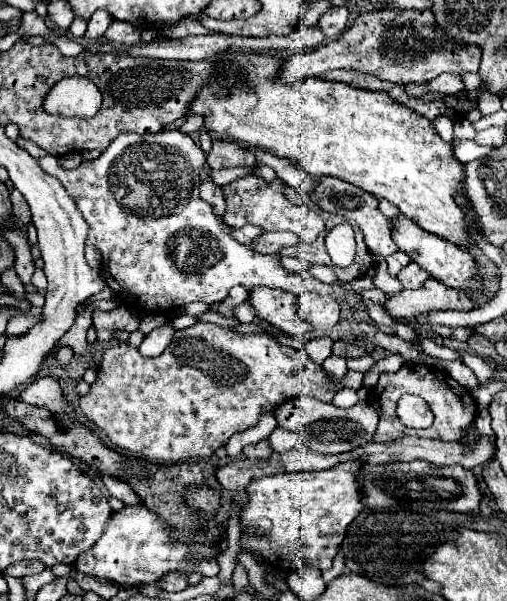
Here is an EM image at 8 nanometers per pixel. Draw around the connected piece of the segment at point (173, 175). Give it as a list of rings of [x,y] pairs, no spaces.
[[[176,129],[160,131],[154,135],[136,135],[122,133],[116,137],[110,147],[94,161],[84,161],[78,169],[62,169],[54,155],[48,155],[44,149],[36,147],[36,143],[28,143],[26,139],[16,141],[24,151],[28,151],[40,167],[56,177],[64,189],[72,195],[78,209],[82,211],[90,231],[86,243],[96,245],[102,253],[102,273],[110,289],[122,297],[130,299],[132,305],[142,307],[146,313],[166,313],[178,309],[192,301],[202,303],[218,303],[228,297],[228,291],[234,285],[244,285],[248,291],[252,287],[272,287],[294,293],[296,297],[304,291],[316,291],[318,295],[334,295],[340,305],[350,309],[352,313],[366,311],[368,305],[362,297],[346,291],[344,285],[338,283],[322,283],[310,271],[292,273],[284,269],[276,255],[260,255],[246,245],[240,245],[230,237],[230,227],[222,225],[222,221],[214,215],[212,205],[200,199],[200,167],[206,161],[204,151],[192,141],[190,135],[184,135]]]

